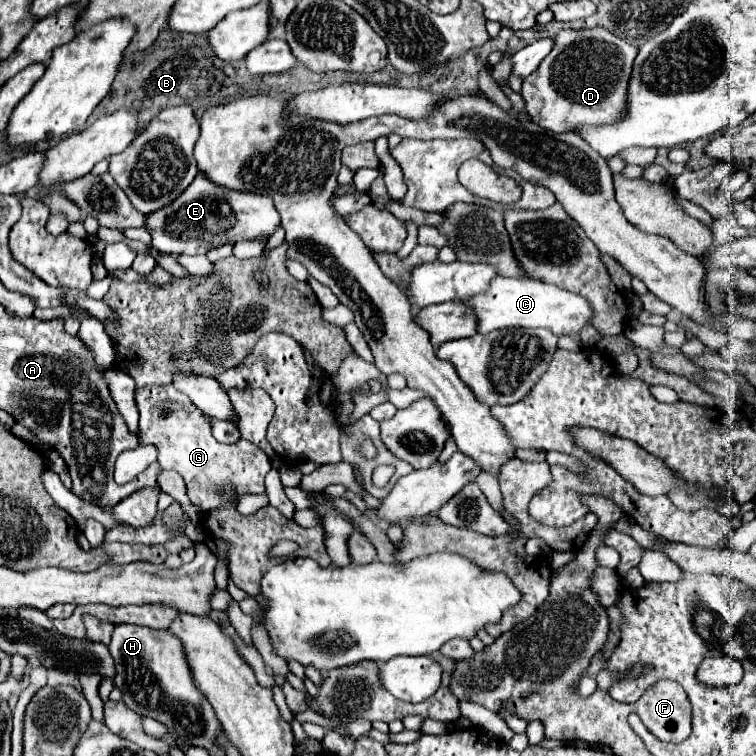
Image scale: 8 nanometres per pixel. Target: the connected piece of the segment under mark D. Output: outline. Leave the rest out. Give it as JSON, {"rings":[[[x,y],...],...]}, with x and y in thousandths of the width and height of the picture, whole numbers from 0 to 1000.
{"rings":[[[799,37],[783,40],[741,40],[730,69],[717,79],[712,93],[690,108],[690,130],[696,148],[704,161],[730,175],[754,175],[762,172],[762,164],[807,164],[825,148],[825,122],[831,116],[831,101],[836,95],[836,82],[844,63],[828,53],[807,45]]]}

